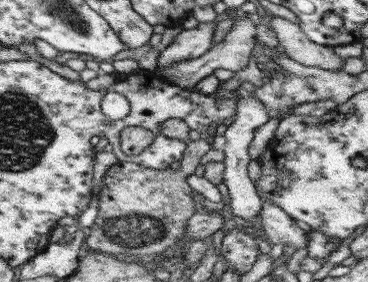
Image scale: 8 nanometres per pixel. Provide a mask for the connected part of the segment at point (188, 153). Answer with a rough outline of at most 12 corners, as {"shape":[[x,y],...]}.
{"shape":[[188,143],[177,169],[116,161],[86,245],[153,258],[195,214],[186,184],[218,144]]}

